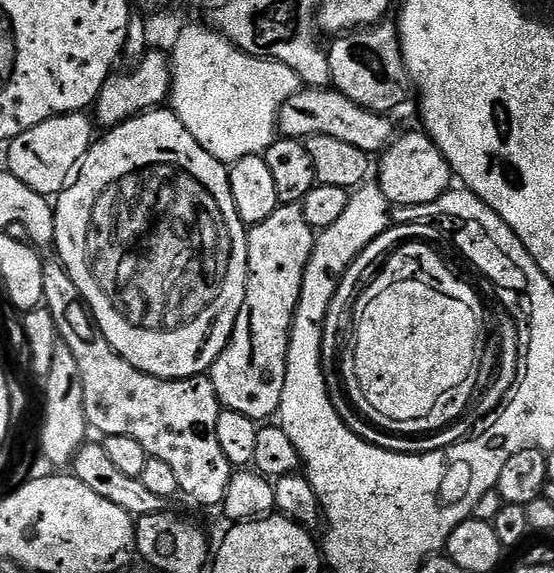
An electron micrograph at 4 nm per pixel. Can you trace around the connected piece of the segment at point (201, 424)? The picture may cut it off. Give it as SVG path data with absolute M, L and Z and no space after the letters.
M46 258L43 262L43 303L55 317L55 325L60 342L66 343L75 353L79 365L79 377L83 381L83 405L85 422L90 428L101 431L102 436L118 435L132 437L143 445L151 459L164 461L179 480L179 492L201 507L220 508L225 502L225 490L233 476L234 467L227 457L223 457L223 448L219 445L219 436L215 433L215 424L223 410L215 393L212 378L195 375L192 379L160 379L154 375L135 369L113 348L97 328L97 323L89 314L89 306L79 293L79 285L71 281L67 269L56 258Z

